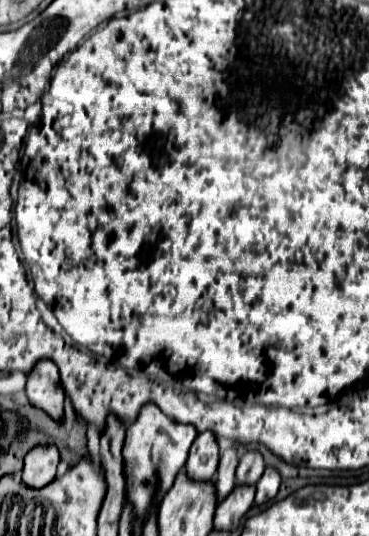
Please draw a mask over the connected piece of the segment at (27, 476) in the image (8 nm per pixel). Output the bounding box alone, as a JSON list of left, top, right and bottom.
[23,444,59,488]

